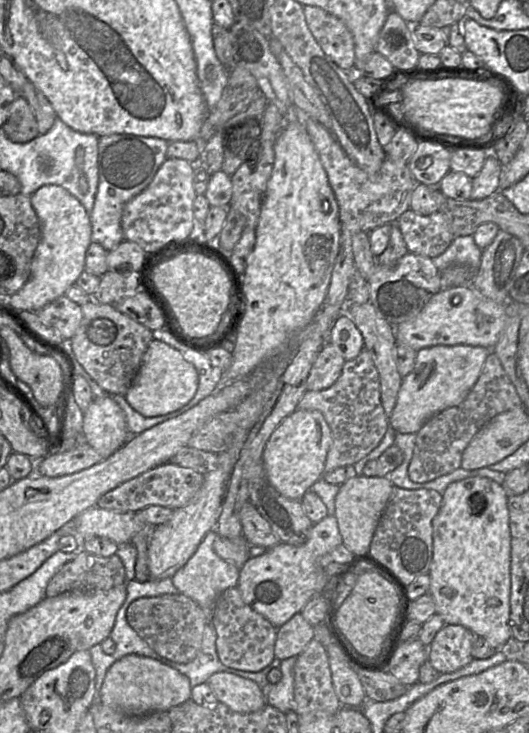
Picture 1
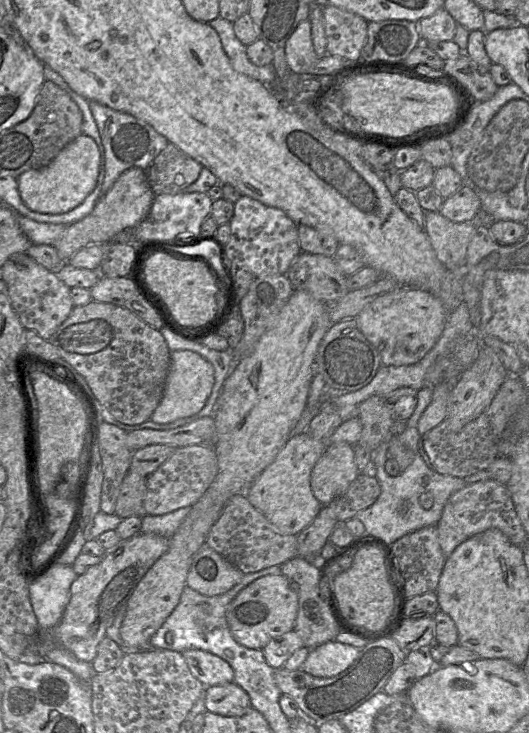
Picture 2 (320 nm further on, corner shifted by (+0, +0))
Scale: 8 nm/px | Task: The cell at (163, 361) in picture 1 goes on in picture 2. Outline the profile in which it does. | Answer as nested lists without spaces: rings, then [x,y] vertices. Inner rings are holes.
[[[191,350],[172,351],[162,399],[150,420],[158,424],[167,424],[197,414],[205,406],[213,386],[214,367],[207,359]]]

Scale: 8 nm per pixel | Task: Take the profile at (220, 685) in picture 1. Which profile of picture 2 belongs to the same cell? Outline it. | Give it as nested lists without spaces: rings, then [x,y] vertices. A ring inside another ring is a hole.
[[[200,649],[185,650],[182,655],[193,676],[205,687],[234,681],[233,668],[219,656]]]

